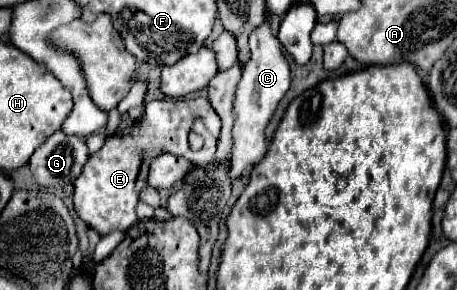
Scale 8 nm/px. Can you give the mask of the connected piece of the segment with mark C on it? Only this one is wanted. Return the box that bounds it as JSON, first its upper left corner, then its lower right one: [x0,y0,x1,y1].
[228,18,290,182]

